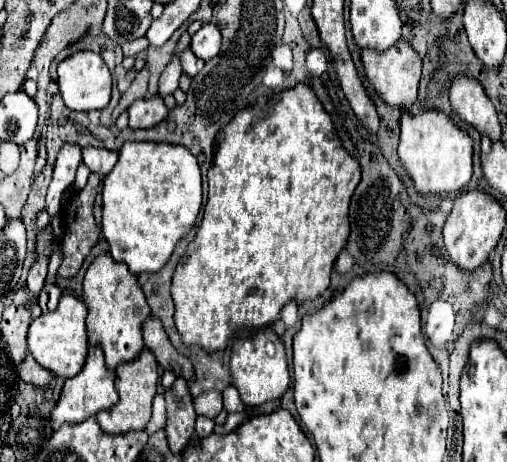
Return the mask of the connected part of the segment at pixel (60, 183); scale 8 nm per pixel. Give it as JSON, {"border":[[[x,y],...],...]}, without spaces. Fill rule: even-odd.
{"border":[[[63,145],[59,149],[53,179],[47,191],[47,213],[53,217],[59,213],[59,201],[61,195],[73,185],[75,171],[81,165],[81,147],[79,145]]]}

